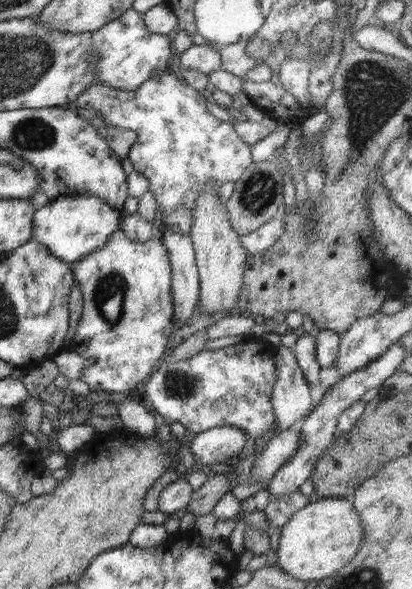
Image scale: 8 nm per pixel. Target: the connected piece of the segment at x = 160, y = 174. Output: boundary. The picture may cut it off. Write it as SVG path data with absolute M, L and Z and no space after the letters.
M165 69L158 77L150 78L134 91L115 90L106 84L94 83L82 91L76 105L80 109L92 109L99 113L106 126L136 132L136 141L126 157L132 162L133 169L150 181L149 190L154 194L164 217L178 206L186 206L191 213L194 211L198 192L206 186L206 182L218 184L218 187L227 181L236 182L253 162L251 146L242 141L235 126L209 113L207 103L210 100L208 95L196 91L188 84L180 83L178 77Z

